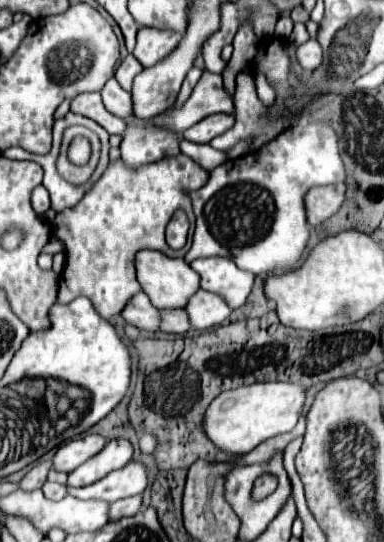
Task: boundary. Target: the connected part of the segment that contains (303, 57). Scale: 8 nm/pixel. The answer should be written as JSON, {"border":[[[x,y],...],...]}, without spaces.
{"border":[[[307,40],[305,44],[301,44],[297,48],[297,60],[309,72],[319,68],[323,64],[323,50],[321,50],[319,42],[317,40]]]}

